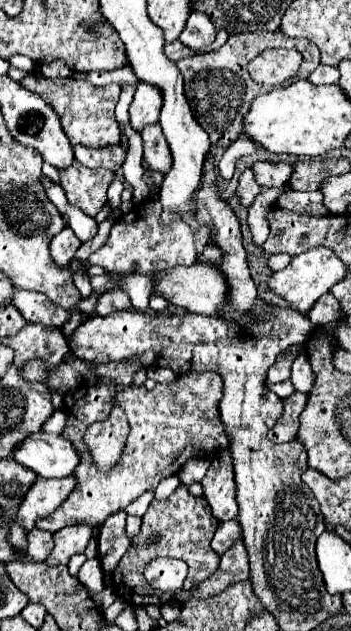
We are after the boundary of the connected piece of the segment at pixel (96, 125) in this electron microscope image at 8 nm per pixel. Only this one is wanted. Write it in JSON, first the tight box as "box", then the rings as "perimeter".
{"box":[20,71,122,147],"perimeter":[[[38,71],[28,73],[20,85],[24,85],[26,89],[38,93],[48,105],[52,105],[52,109],[58,113],[60,123],[64,133],[68,135],[72,145],[88,145],[88,147],[104,147],[104,145],[120,145],[122,143],[122,135],[120,135],[120,127],[116,125],[116,117],[114,117],[114,107],[116,101],[120,97],[122,87],[112,83],[106,87],[94,87],[86,81],[78,81],[78,79],[48,79],[44,75],[40,75]]]}

